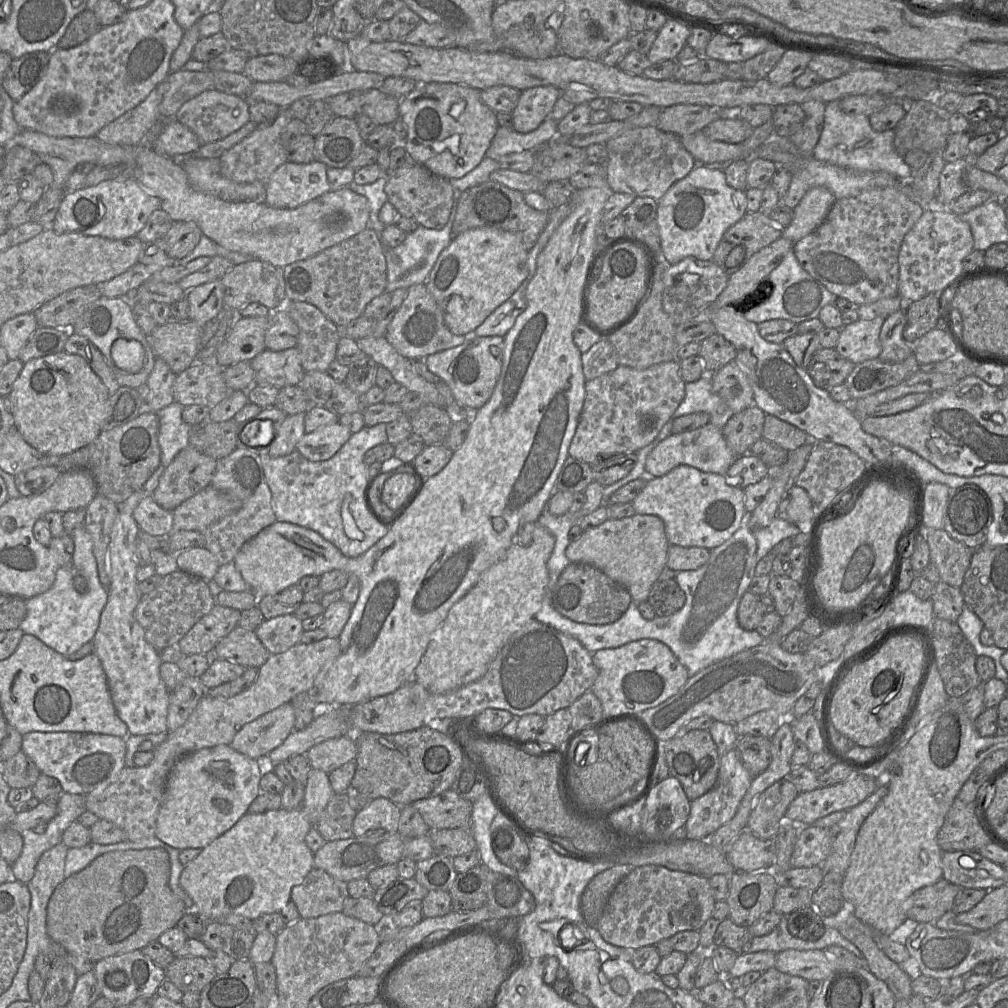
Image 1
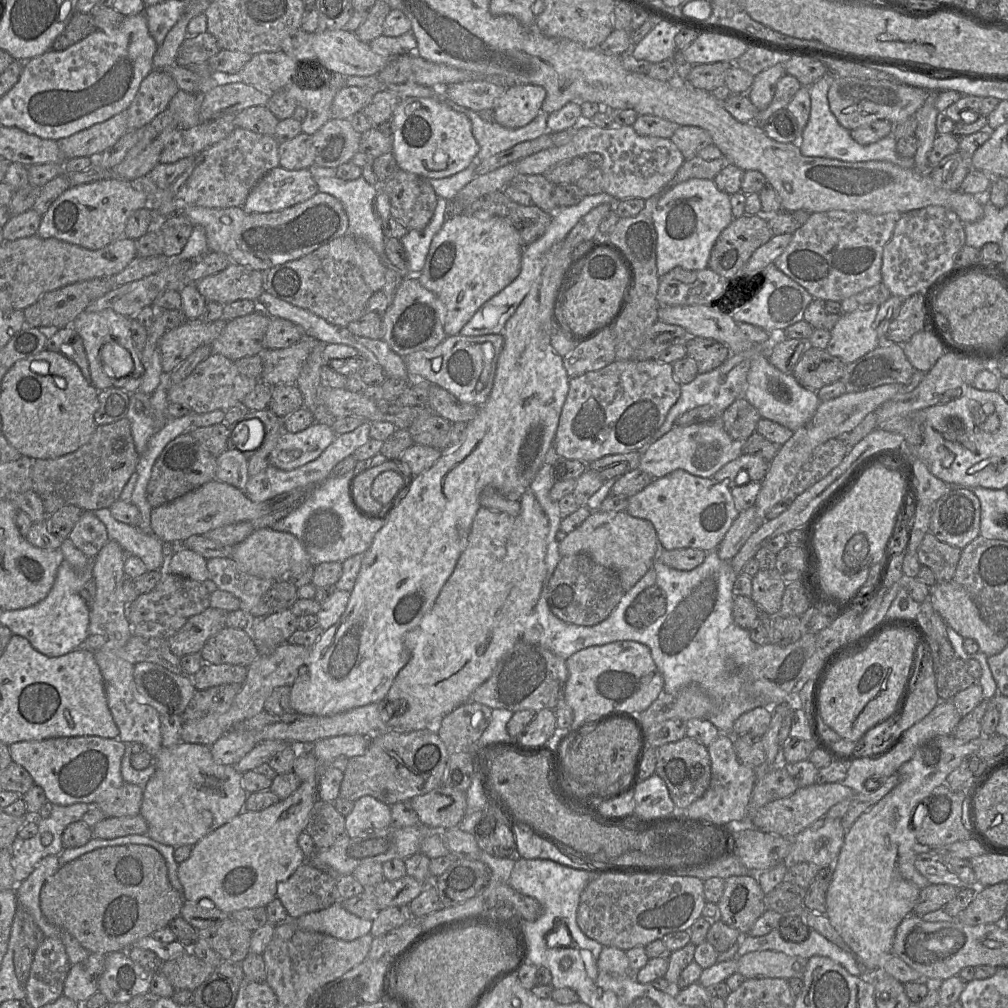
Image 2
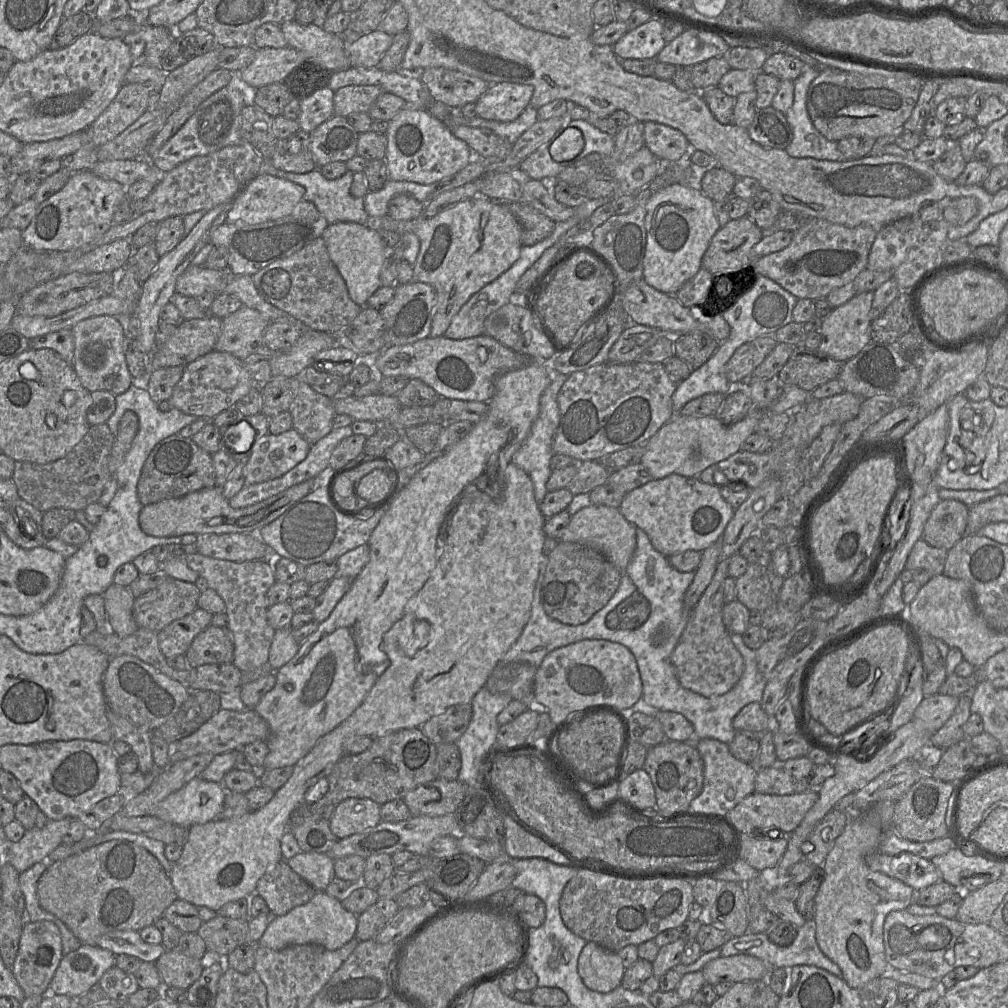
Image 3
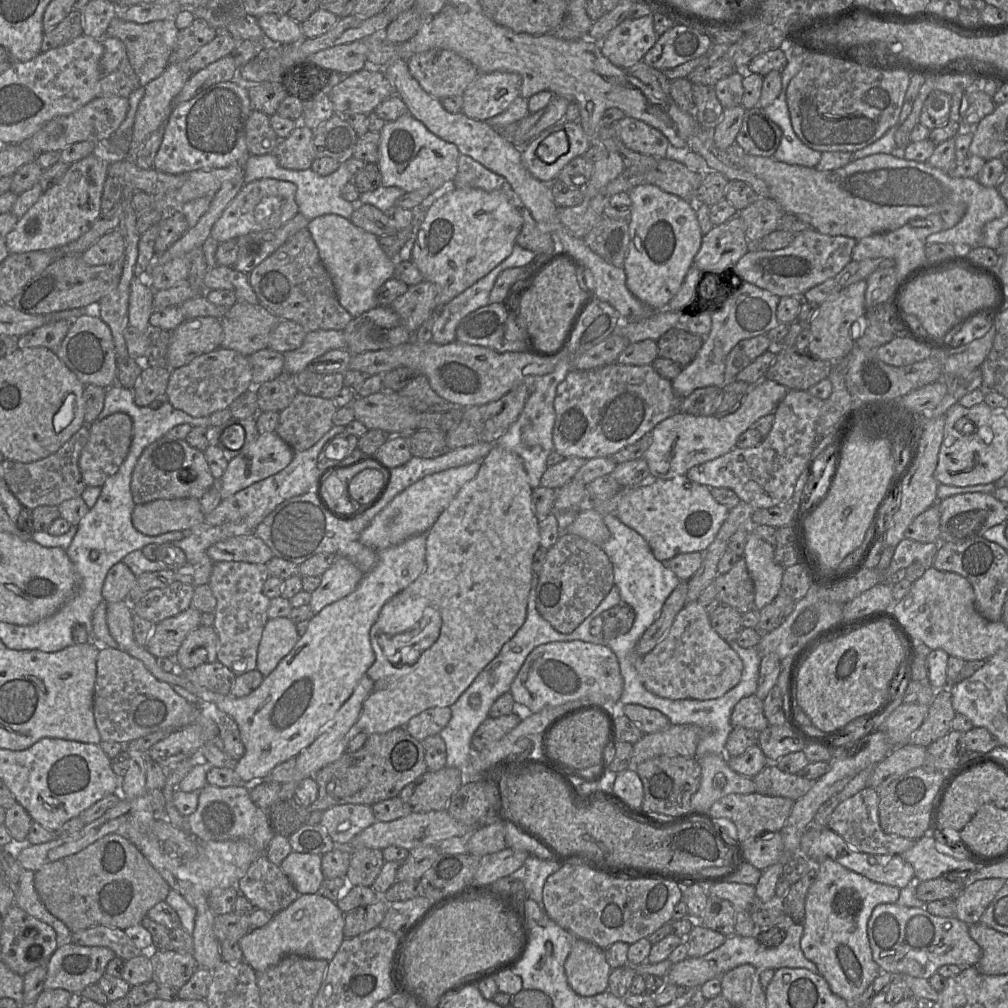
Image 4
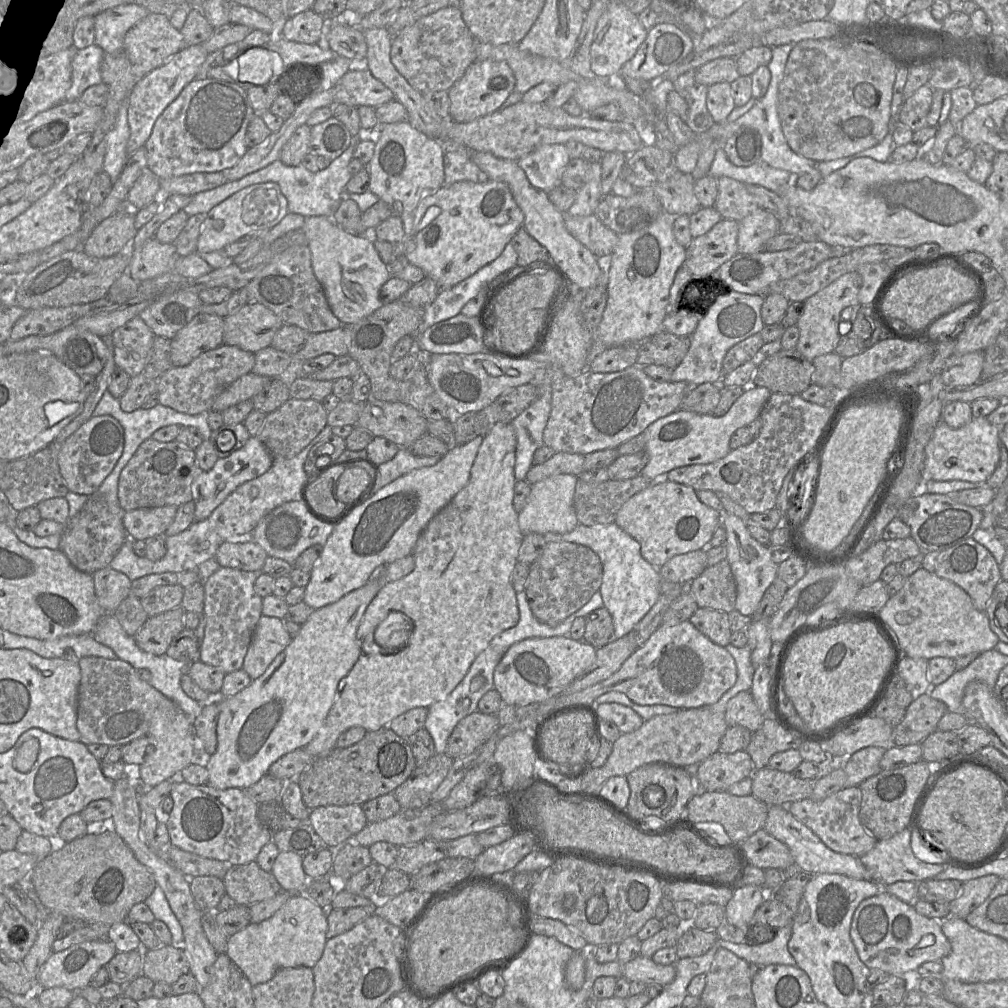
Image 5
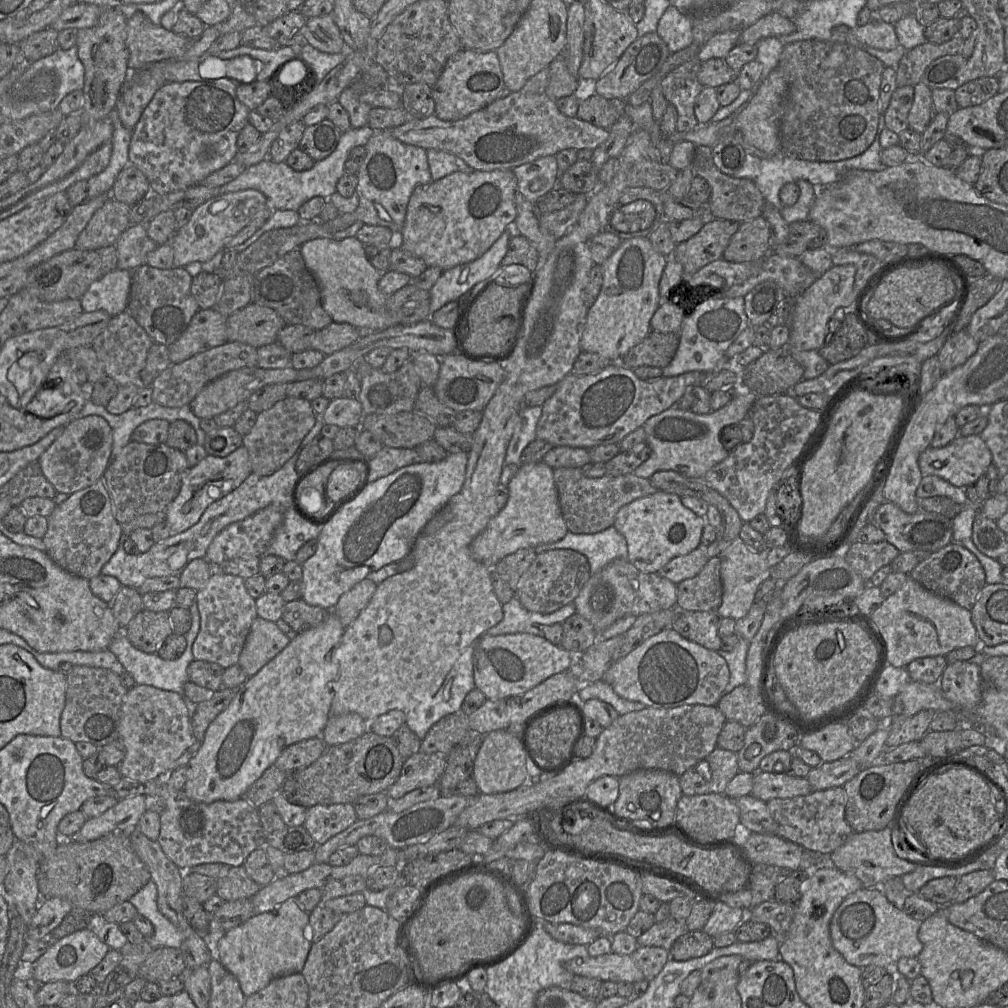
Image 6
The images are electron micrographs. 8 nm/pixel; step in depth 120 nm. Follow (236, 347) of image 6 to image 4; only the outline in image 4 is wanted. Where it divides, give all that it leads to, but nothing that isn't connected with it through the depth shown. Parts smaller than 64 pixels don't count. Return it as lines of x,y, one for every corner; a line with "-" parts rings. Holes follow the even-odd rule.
219,347
195,358
185,366
173,369
165,395
174,408
199,418
228,409
239,396
252,388
252,369
248,357

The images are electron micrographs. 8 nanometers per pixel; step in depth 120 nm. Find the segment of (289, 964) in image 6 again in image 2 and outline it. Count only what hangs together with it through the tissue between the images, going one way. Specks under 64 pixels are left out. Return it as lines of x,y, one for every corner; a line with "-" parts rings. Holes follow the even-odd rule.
342,902
290,920
293,920
301,930
323,933
343,941
353,941
367,935
372,927
372,920
348,912
342,906

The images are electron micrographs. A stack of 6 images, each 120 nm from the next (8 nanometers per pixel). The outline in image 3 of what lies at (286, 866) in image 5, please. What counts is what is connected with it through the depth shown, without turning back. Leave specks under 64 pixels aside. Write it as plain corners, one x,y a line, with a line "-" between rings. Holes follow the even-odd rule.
300,852
286,862
317,891
324,891
336,878
334,859
327,853

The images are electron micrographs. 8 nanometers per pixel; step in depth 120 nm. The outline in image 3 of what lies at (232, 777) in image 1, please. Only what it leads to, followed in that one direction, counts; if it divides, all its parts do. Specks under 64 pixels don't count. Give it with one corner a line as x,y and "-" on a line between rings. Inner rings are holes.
195,777
162,800
152,815
187,829
220,817
225,795
221,783

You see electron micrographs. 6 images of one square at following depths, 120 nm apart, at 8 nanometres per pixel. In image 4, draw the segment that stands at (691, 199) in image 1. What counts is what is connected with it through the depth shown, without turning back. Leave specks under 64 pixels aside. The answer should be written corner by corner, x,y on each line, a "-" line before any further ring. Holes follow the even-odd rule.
641,184
628,193
632,200
629,248
624,261
628,289
655,310
667,309
680,289
698,253
703,234
695,201
689,202
651,184

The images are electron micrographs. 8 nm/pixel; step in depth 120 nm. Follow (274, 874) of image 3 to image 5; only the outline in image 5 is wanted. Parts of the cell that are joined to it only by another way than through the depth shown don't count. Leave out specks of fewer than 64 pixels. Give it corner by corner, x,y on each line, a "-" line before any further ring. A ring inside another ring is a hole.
256,861
230,866
222,879
226,894
238,905
247,907
284,890
275,876
264,871

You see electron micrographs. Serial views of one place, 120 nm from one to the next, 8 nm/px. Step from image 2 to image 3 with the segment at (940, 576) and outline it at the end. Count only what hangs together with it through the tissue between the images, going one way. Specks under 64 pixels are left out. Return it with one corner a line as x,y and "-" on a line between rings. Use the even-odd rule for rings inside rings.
920,538
909,553
905,568
909,570
923,568
932,576
943,574
947,553
947,549
931,546

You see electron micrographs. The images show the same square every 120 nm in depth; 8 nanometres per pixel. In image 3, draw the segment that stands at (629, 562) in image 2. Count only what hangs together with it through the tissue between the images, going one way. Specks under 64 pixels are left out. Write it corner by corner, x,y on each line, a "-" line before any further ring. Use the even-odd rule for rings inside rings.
591,504
572,515
559,541
579,543
592,548
624,573
636,548
636,527
626,520
618,508

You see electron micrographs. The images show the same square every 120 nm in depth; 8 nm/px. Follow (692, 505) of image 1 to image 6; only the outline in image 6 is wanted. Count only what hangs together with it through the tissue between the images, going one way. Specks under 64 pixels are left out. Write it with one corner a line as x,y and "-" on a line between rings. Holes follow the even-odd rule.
661,490
623,506
614,522
626,539
628,561
644,573
656,573
672,558
697,548
705,524
706,515
698,516
682,504
680,496

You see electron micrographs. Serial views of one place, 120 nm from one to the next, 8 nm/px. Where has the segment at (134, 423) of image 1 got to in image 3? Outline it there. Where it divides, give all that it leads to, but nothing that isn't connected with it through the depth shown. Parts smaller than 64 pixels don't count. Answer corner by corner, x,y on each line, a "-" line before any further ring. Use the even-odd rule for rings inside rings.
107,423
91,425
83,439
65,457
51,463
15,462
11,480
15,483
19,497
41,512
53,508
83,511
88,505
97,503
107,484
114,478
108,468
109,457
115,441

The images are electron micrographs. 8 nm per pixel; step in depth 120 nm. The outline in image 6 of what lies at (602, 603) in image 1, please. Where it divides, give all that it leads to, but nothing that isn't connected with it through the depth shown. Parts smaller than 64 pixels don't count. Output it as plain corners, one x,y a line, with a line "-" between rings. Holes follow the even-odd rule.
571,549
545,551
537,554
531,566
523,573
516,597
530,612
551,614
571,604
590,577
590,563
583,554

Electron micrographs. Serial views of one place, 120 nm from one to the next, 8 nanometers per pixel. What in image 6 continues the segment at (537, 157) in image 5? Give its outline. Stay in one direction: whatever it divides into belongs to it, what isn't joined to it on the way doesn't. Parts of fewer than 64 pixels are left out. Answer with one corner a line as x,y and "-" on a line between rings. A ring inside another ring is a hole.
555,155
538,158
512,171
517,179
517,192
532,203
559,184
560,172

